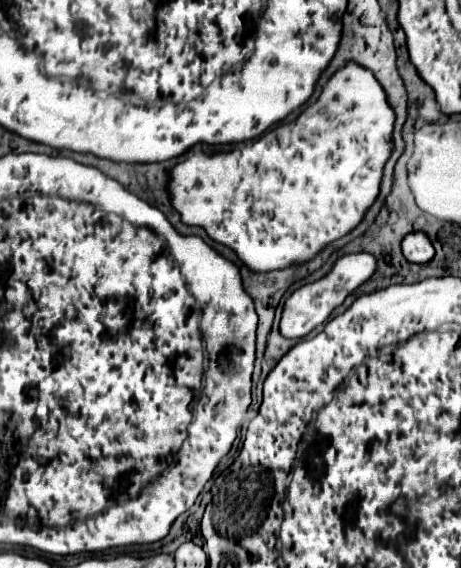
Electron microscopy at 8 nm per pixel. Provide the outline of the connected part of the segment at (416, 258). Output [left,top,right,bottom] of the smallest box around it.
[402,231,434,263]

